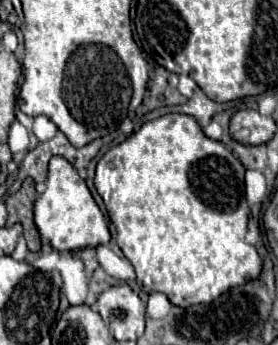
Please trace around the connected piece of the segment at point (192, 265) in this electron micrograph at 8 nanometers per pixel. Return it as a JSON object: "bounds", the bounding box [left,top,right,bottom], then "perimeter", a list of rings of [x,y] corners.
{"bounds":[94,114,262,308],"perimeter":[[[188,114],[154,118],[100,158],[94,184],[116,226],[116,242],[132,262],[144,292],[164,292],[174,306],[186,308],[212,302],[230,288],[258,278],[262,260],[244,240],[248,230],[248,210],[242,204],[244,170],[240,160],[222,142],[208,138]]]}

